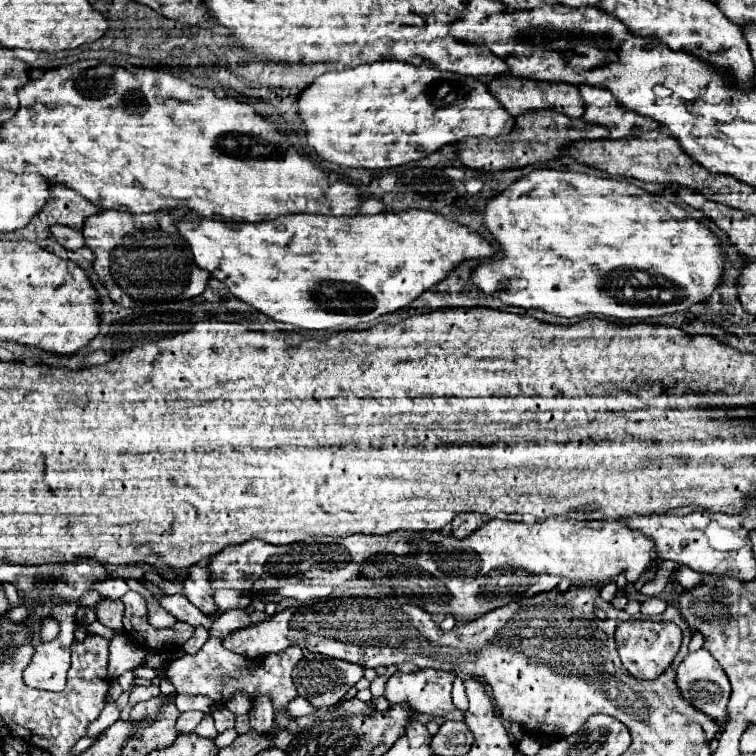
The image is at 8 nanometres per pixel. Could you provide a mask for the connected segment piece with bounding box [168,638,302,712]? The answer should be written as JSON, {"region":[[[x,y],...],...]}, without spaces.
{"region":[[[208,638],[208,642],[200,648],[198,654],[194,654],[194,656],[184,654],[182,658],[174,660],[168,666],[168,678],[176,686],[176,692],[210,696],[218,704],[228,702],[236,690],[246,690],[246,692],[250,692],[252,698],[256,698],[260,694],[270,694],[274,708],[278,712],[282,706],[286,706],[290,700],[294,700],[298,696],[298,692],[292,684],[290,672],[300,658],[302,658],[302,650],[298,646],[290,646],[280,654],[268,654],[264,660],[256,662],[252,658],[228,652],[226,648],[222,648],[220,640]]]}

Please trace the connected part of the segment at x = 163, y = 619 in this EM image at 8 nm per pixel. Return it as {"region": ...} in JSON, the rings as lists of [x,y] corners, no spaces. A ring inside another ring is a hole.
{"region":[[[144,594],[144,600],[146,600],[146,608],[148,608],[148,622],[154,628],[170,628],[170,626],[174,626],[178,622],[172,614],[168,614],[160,606],[160,602],[152,594]]]}

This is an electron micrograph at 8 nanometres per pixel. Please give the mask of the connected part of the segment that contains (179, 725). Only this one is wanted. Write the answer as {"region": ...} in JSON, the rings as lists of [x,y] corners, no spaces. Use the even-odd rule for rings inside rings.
{"region":[[[182,712],[178,722],[176,722],[176,730],[180,734],[188,734],[188,732],[192,732],[202,722],[202,718],[204,718],[202,712]]]}

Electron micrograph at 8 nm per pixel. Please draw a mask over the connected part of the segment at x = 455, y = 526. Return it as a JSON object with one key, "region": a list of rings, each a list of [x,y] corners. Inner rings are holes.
{"region":[[[466,512],[466,514],[458,514],[452,522],[452,534],[456,534],[456,538],[462,538],[474,530],[478,530],[482,524],[484,524],[486,516],[480,516],[480,514],[472,514],[472,512]]]}

